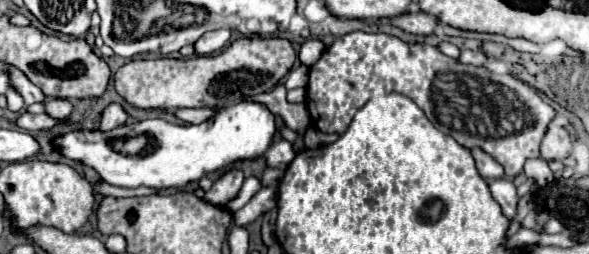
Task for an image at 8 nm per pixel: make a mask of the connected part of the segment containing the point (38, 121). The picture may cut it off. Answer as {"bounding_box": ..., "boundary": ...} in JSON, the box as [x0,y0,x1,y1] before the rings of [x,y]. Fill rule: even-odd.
{"bounding_box":[16,110,72,130],"boundary":[[[24,110],[22,114],[18,114],[16,124],[20,128],[24,128],[24,130],[50,130],[50,128],[54,128],[58,124],[72,124],[72,122],[70,120],[56,120],[50,114],[46,114],[46,112],[30,114],[30,112]]]}

